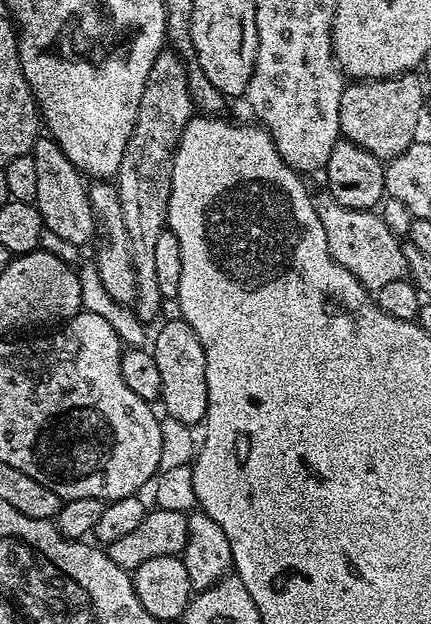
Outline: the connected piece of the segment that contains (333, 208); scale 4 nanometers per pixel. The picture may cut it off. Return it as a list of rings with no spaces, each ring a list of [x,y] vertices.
[[[327,192],[318,193],[315,205],[319,212],[319,220],[323,224],[323,232],[327,232],[327,248],[330,256],[347,272],[354,274],[366,290],[375,292],[383,288],[383,284],[391,284],[391,280],[406,277],[407,267],[401,251],[402,243],[398,235],[392,234],[380,213],[373,210],[356,210],[345,208]]]

